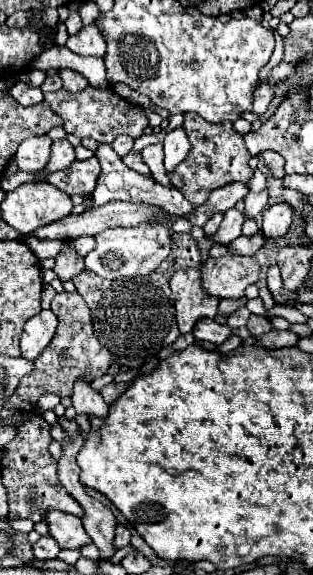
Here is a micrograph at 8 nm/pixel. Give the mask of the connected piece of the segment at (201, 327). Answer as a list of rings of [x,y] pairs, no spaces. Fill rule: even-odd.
[[[200,319],[194,325],[194,331],[192,333],[194,333],[194,337],[198,341],[208,341],[208,343],[220,345],[220,343],[224,343],[232,335],[232,329],[228,325],[216,323],[214,319]]]

